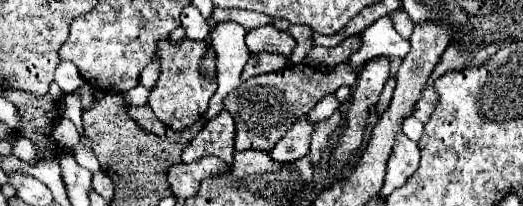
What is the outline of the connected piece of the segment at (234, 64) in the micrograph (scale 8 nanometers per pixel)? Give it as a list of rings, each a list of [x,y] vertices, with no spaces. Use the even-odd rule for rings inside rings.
[[[233,20],[219,22],[215,30],[211,30],[211,46],[217,52],[215,64],[217,64],[217,82],[219,88],[211,98],[209,110],[205,112],[205,118],[213,118],[217,112],[221,112],[223,98],[235,90],[241,84],[241,72],[247,64],[251,52],[245,44],[246,30]]]

